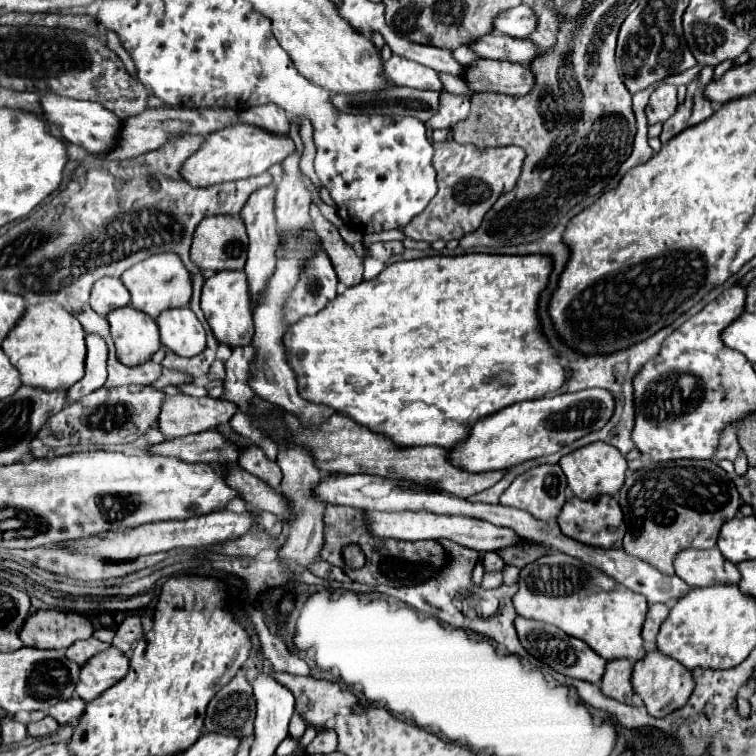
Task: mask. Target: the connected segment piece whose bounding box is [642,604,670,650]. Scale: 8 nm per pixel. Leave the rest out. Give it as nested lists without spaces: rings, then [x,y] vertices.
[[[652,604],[648,608],[648,614],[646,614],[646,620],[644,620],[644,630],[642,630],[642,638],[644,638],[644,648],[646,650],[654,648],[658,628],[666,620],[668,612],[670,612],[670,608],[666,604]]]

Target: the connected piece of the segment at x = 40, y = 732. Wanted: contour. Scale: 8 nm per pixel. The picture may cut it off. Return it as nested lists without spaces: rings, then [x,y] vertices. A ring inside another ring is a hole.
[[[48,714],[48,716],[42,718],[40,722],[30,722],[30,724],[28,724],[28,734],[34,736],[34,738],[44,738],[44,736],[56,732],[58,726],[60,726],[60,724]]]

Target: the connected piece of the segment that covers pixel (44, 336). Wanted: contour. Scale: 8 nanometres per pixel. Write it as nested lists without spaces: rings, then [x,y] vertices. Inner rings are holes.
[[[54,302],[28,306],[22,322],[18,322],[18,326],[14,326],[4,338],[2,350],[20,372],[22,384],[30,388],[52,392],[58,388],[70,388],[84,376],[84,330],[70,312],[62,310],[62,306],[54,306]]]

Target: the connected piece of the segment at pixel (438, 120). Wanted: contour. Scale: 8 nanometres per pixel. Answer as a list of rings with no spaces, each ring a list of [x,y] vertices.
[[[442,90],[442,106],[434,118],[426,122],[428,130],[440,130],[440,128],[452,128],[456,122],[468,118],[470,114],[470,100],[468,96],[454,96]]]

